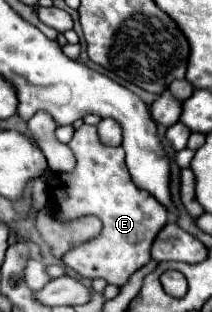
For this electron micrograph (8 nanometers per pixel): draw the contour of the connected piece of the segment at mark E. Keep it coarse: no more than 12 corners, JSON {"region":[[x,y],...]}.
{"region":[[81,125],[77,165],[49,177],[65,223],[103,229],[61,263],[121,287],[151,259],[167,209],[131,181],[123,147]]}

